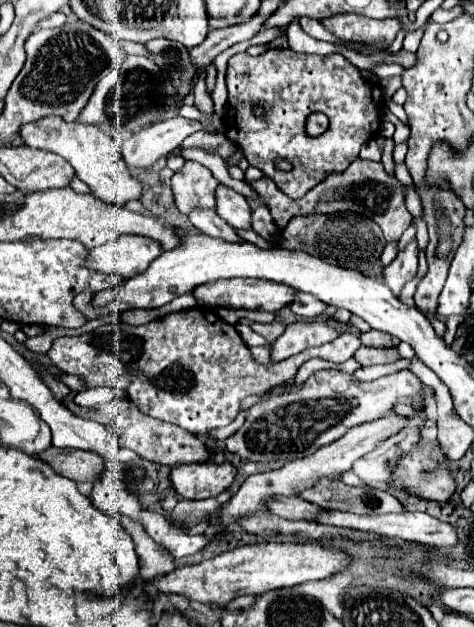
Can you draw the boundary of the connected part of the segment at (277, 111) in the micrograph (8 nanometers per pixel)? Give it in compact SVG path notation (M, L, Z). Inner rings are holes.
M271 50L263 52L255 58L243 54L235 54L229 58L227 66L227 112L225 112L225 134L227 138L241 146L245 152L245 158L251 166L259 168L265 176L273 178L285 194L291 198L301 198L305 190L313 188L327 172L341 172L345 170L357 156L365 142L369 142L373 136L379 134L381 116L383 116L383 92L377 86L377 106L373 98L375 86L367 82L361 72L341 54L331 56L317 56L317 54L299 54L293 50ZM261 104L265 108L263 118L255 118L253 112L247 106ZM311 112L323 112L329 118L329 128L321 136L309 136L305 130L307 116ZM275 160L287 160L293 164L293 169L288 172L280 171L275 166Z

